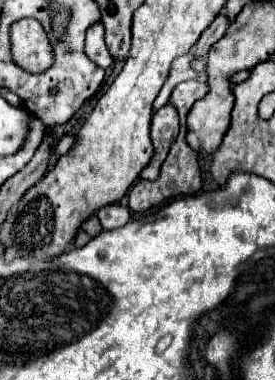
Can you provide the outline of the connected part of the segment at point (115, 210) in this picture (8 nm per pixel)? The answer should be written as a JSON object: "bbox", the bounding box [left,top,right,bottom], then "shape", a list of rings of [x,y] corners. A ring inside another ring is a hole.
{"bbox":[98,203,130,229],"shape":[[[112,203],[112,205],[106,205],[98,211],[98,217],[100,217],[100,223],[104,229],[118,229],[122,225],[128,223],[130,219],[130,209],[126,205],[120,205],[120,203]]]}

